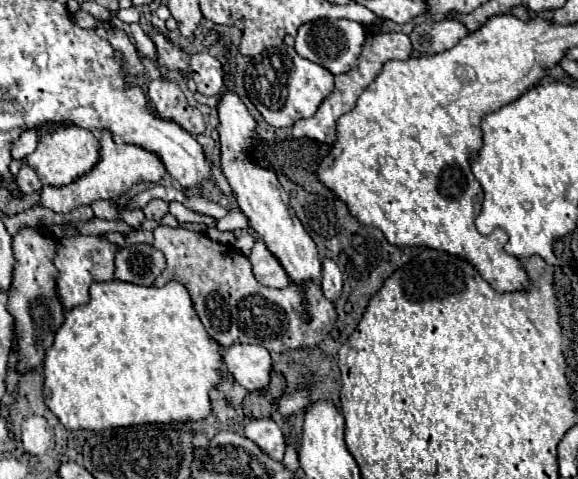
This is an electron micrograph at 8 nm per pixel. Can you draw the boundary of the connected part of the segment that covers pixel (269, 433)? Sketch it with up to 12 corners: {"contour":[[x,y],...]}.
{"contour":[[252,418],[244,436],[274,460],[284,458],[284,436],[274,418]]}

